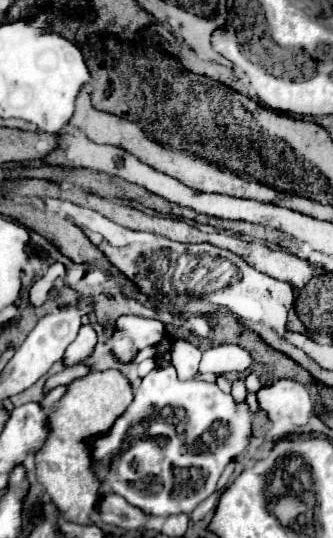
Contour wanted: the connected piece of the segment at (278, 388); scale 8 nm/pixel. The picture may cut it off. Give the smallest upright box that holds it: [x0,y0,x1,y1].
[256,379,312,425]

